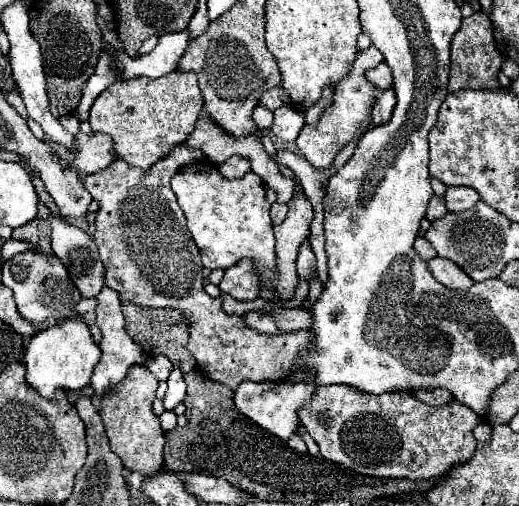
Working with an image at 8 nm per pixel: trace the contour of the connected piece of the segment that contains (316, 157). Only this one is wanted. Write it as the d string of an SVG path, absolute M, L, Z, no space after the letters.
M368 47L366 51L360 51L356 55L356 59L350 65L350 71L344 79L340 79L340 83L334 87L334 95L332 95L332 107L328 107L328 111L324 111L324 115L320 115L320 123L314 125L306 125L302 129L302 133L296 139L296 145L300 149L300 155L312 163L316 169L328 169L334 161L334 157L340 153L340 149L344 149L350 141L356 139L356 135L362 129L368 129L372 125L372 107L376 103L376 85L370 83L366 79L366 71L380 65L382 53L376 47Z

